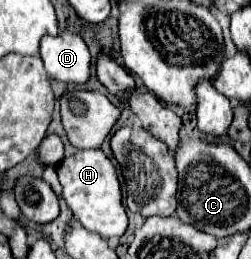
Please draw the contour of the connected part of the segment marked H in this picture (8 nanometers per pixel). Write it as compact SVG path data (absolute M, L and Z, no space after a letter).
M84 149L72 157L66 157L56 167L60 185L64 187L64 201L72 209L72 215L94 233L100 233L104 239L118 239L124 235L128 217L122 205L120 183L116 177L116 169L110 159L100 149Z

